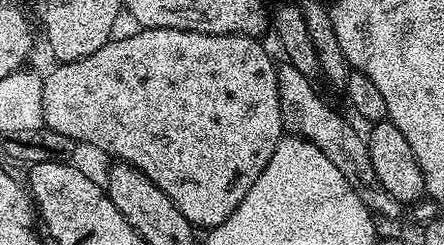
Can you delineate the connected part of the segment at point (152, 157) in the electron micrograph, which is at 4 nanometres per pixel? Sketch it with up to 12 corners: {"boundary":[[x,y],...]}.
{"boundary":[[162,27],[43,79],[43,124],[219,226],[283,138],[260,38]]}

